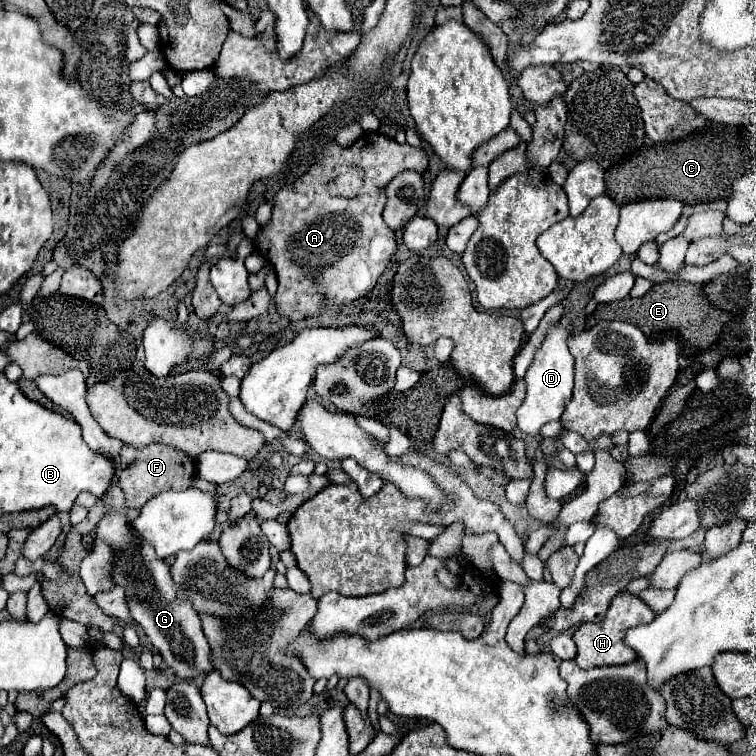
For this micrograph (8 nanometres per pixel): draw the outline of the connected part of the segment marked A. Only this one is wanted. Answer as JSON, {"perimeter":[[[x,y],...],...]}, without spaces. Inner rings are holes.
{"perimeter":[[[363,131],[351,147],[329,141],[307,173],[277,191],[271,221],[259,227],[259,241],[255,241],[255,245],[257,253],[267,255],[275,269],[279,281],[275,303],[283,317],[301,321],[319,315],[325,305],[345,305],[375,287],[379,275],[397,251],[395,233],[381,217],[387,181],[403,169],[425,173],[427,165],[429,159],[423,149],[415,149],[407,143],[401,145],[379,131]],[[353,161],[365,169],[363,195],[355,199],[329,195],[327,183],[337,177],[343,163],[349,165]]]}

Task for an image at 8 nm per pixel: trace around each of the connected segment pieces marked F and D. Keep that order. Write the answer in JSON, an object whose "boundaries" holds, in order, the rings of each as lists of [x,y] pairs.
{"boundaries":[[[[151,443],[143,449],[133,445],[121,447],[121,473],[119,473],[119,485],[125,493],[125,503],[129,509],[141,509],[145,501],[149,501],[155,493],[163,489],[189,489],[195,481],[195,459],[171,445],[163,443]]],[[[565,313],[555,325],[549,327],[545,339],[541,341],[539,349],[533,355],[533,363],[529,365],[529,369],[523,377],[527,383],[527,397],[517,411],[517,423],[525,433],[535,435],[535,433],[539,433],[543,423],[559,419],[565,405],[571,399],[575,361],[573,361],[573,355],[567,347],[567,339],[569,339],[573,323],[575,323],[575,313]]]]}

